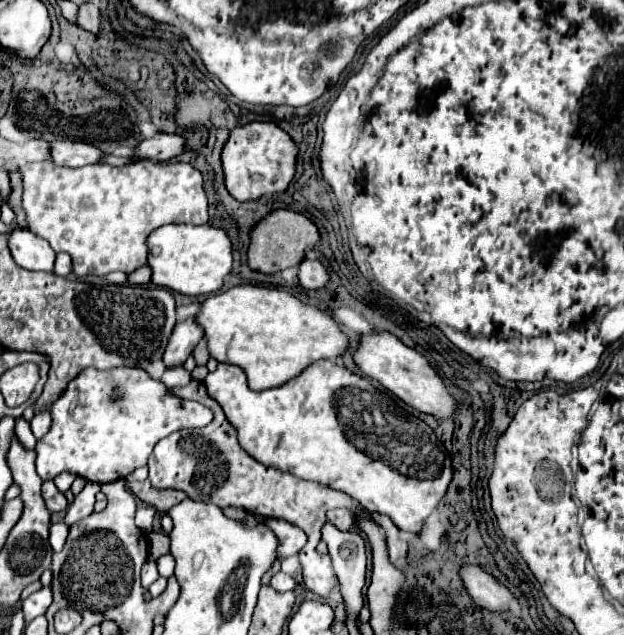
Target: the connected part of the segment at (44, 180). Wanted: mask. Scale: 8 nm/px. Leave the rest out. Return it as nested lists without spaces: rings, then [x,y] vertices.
[[[41,161],[25,163],[19,167],[19,173],[23,177],[23,211],[27,215],[29,231],[47,239],[55,253],[69,253],[77,277],[107,275],[113,271],[131,273],[137,267],[147,265],[147,237],[151,231],[167,223],[205,225],[209,219],[203,177],[189,163],[139,161],[123,167],[87,165],[81,169],[69,169]]]

